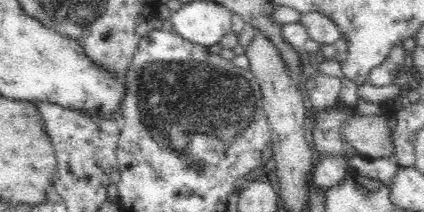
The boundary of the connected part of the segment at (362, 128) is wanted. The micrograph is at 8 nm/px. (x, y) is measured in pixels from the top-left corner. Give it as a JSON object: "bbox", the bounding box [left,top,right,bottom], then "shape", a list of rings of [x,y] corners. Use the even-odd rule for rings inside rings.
{"bbox":[342,115,397,158],"shape":[[[383,115],[357,116],[342,128],[342,132],[362,156],[391,158],[397,154],[393,131]]]}

